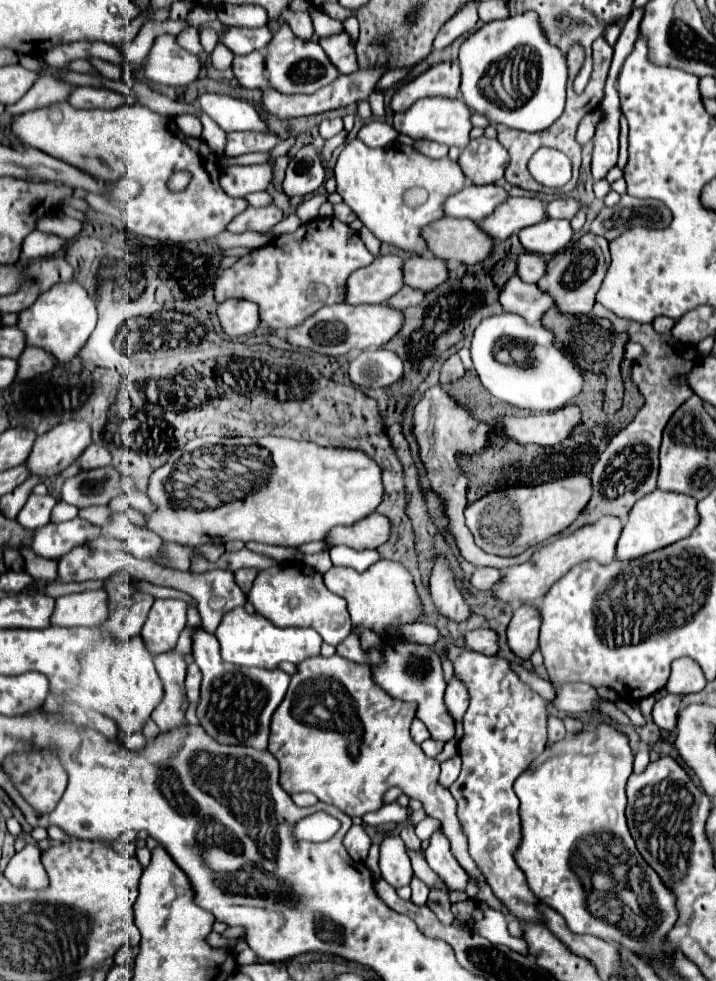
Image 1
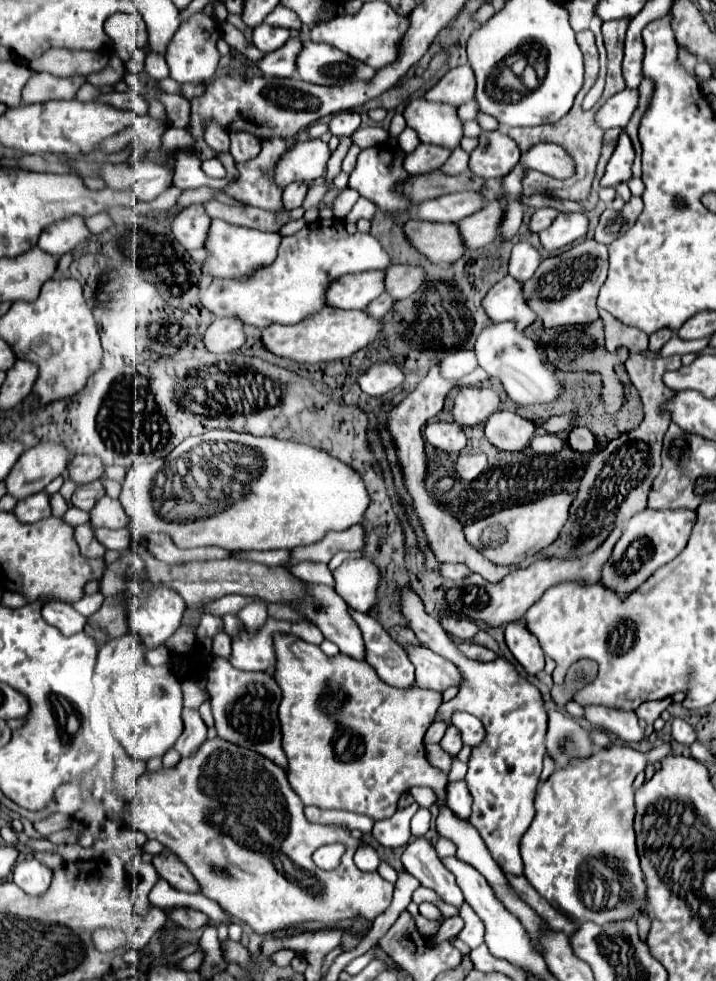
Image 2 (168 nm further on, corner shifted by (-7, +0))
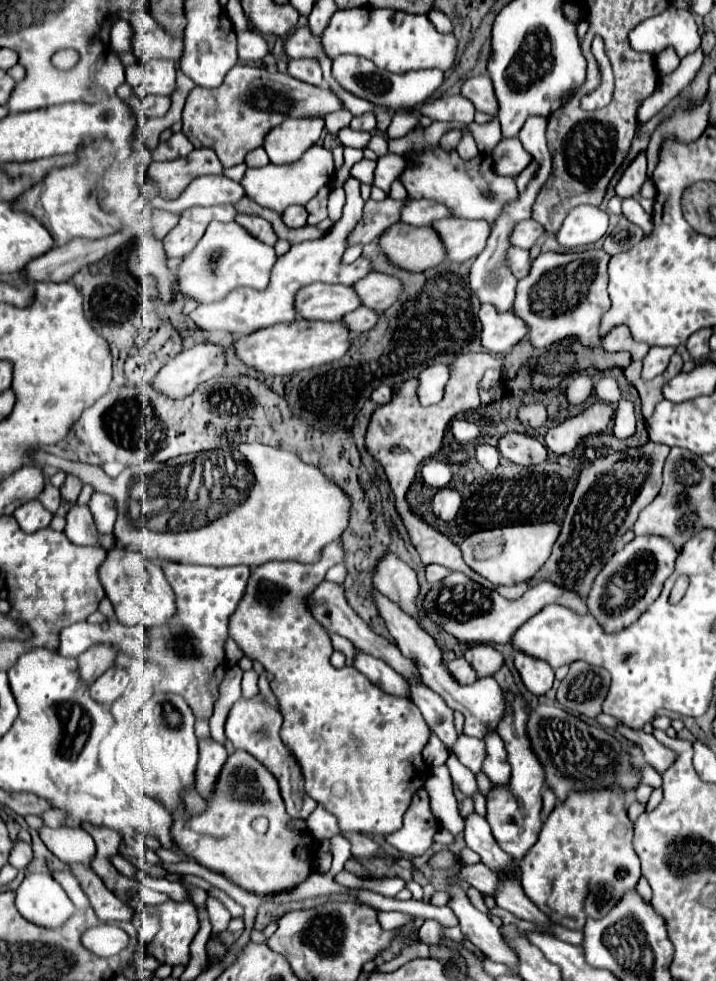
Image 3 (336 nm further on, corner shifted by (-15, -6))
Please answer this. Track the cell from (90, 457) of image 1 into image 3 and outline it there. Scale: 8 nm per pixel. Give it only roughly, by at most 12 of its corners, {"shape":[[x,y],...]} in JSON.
{"shape":[[67,475],[61,485],[61,497],[77,501],[83,481]]}

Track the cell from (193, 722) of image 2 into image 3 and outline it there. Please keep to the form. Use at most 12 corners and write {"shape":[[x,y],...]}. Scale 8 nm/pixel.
{"shape":[[213,737],[199,739],[195,787],[207,797],[227,759]]}

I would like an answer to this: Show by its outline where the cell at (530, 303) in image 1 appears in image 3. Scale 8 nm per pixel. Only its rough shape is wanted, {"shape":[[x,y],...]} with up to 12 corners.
{"shape":[[481,305],[481,343],[505,353],[527,337],[515,311]]}

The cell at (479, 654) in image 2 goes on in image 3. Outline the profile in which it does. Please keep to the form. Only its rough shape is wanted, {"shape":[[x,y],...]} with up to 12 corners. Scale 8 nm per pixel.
{"shape":[[465,657],[447,663],[459,683],[475,683],[475,669]]}

